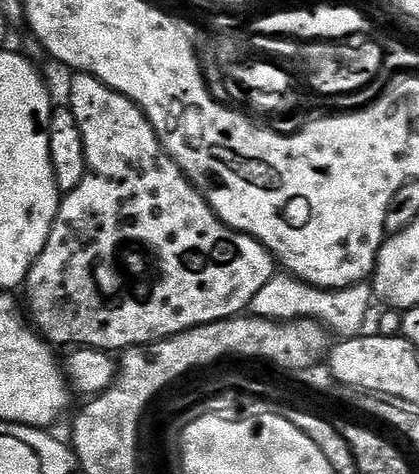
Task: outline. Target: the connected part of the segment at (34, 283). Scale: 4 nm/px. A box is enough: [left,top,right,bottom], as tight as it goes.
[23,73,275,351]

